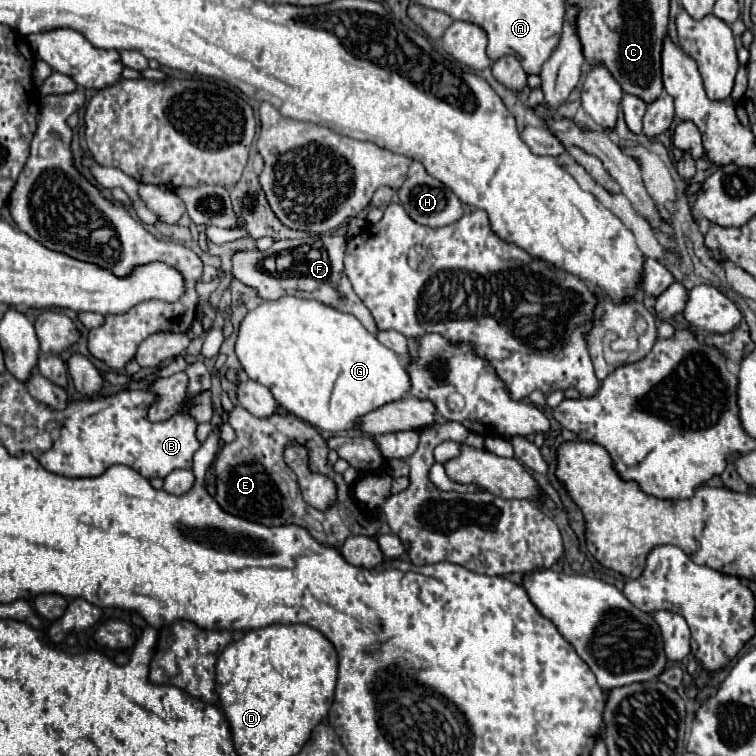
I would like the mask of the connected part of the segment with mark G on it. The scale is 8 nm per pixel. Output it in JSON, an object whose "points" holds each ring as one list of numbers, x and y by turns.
{"points":[[296,297,264,301,244,317,236,341,236,355,246,375,268,387,288,413,294,413,298,419,328,433,356,429,362,415,398,401,410,391,408,371,392,349,384,347,374,335,370,335,354,315,340,313,318,301]]}

